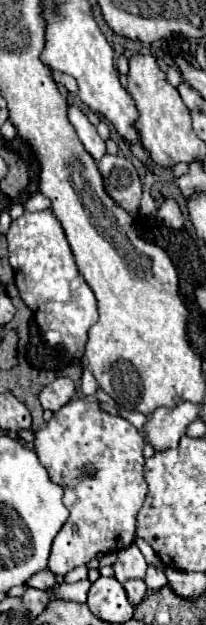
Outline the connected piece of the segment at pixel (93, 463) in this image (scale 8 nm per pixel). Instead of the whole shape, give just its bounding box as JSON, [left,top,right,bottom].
[34,398,146,576]

